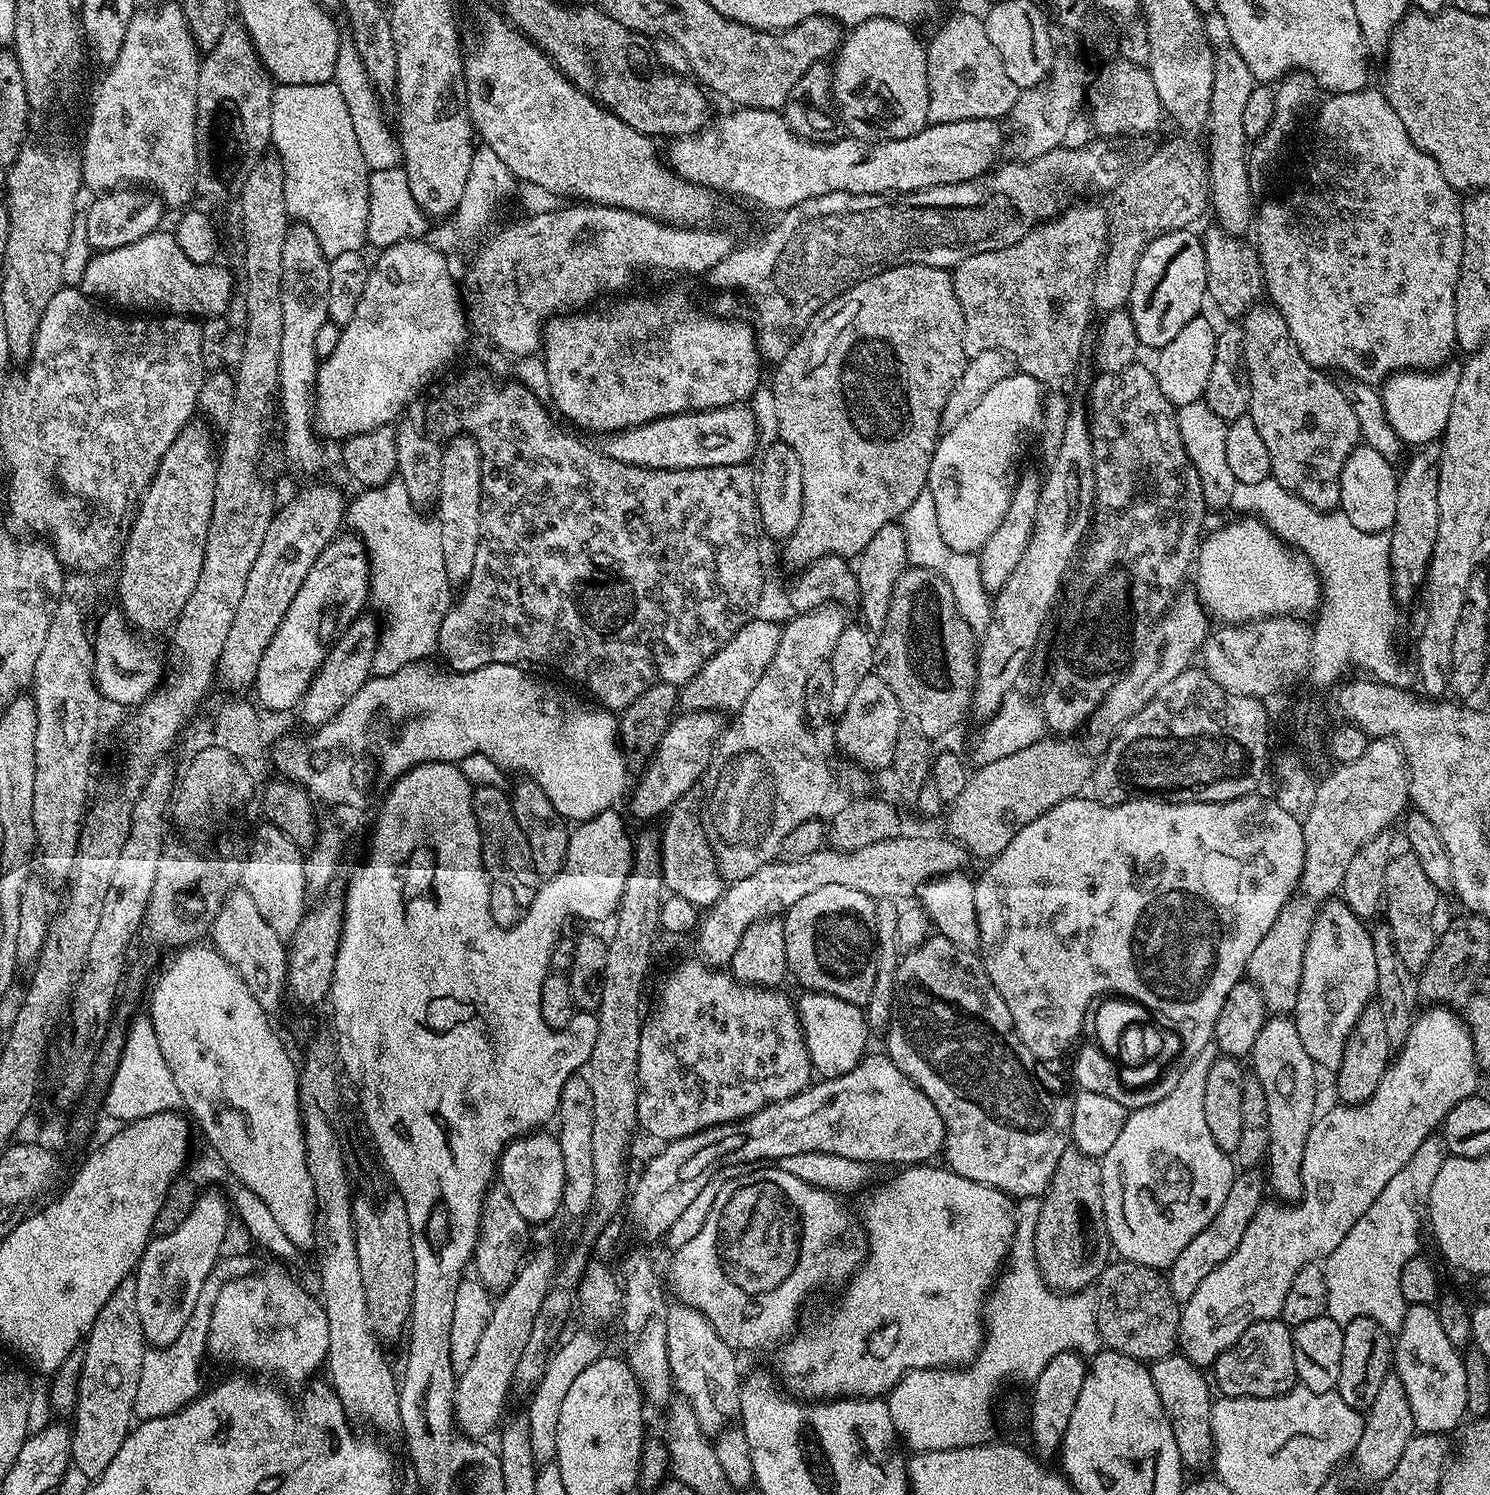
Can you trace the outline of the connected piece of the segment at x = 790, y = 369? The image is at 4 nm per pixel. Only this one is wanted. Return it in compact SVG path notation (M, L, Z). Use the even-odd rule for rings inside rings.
M900 264L896 268L887 268L844 289L839 296L832 297L812 315L804 327L804 333L794 342L790 354L786 354L786 358L775 365L776 373L772 376L772 412L776 415L779 439L794 446L794 454L798 454L798 460L802 462L802 518L798 518L798 526L783 541L786 563L793 564L793 569L800 570L806 564L813 564L820 556L859 557L860 552L866 550L866 542L870 542L870 538L874 538L882 526L903 517L910 502L914 502L914 498L918 498L918 494L925 492L928 487L930 462L936 441L942 435L942 410L946 406L946 398L950 398L950 390L954 390L958 378L962 378L962 370L966 370L969 359L964 349L962 306L958 306L952 272L947 268L925 264Z

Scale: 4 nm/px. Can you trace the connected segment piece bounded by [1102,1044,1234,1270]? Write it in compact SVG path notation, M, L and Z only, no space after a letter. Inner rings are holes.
M1212 1044L1202 1046L1190 1062L1190 1066L1178 1076L1178 1086L1158 1102L1150 1106L1133 1108L1124 1117L1122 1131L1114 1146L1106 1150L1102 1158L1104 1170L1104 1217L1108 1238L1115 1255L1142 1266L1167 1270L1186 1246L1206 1229L1210 1220L1226 1202L1226 1194L1232 1185L1234 1160L1229 1153L1214 1142L1206 1127L1206 1074L1218 1059Z

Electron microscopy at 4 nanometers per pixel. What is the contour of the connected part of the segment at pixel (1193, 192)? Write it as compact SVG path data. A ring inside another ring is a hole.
M1191 139L1172 140L1164 144L1153 156L1148 156L1137 168L1125 171L1115 188L1111 189L1112 201L1106 204L1108 214L1108 246L1104 250L1104 259L1100 261L1100 269L1096 271L1092 307L1097 313L1107 314L1119 312L1130 298L1130 290L1134 286L1134 274L1146 246L1167 232L1178 232L1192 226L1203 212L1210 208L1208 198L1208 161L1191 144Z

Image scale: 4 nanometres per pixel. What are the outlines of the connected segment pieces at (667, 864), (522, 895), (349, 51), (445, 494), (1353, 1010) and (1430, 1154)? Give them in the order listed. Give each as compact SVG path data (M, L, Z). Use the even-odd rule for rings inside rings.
M695 791L682 794L678 802L669 808L663 817L664 828L660 832L660 857L664 887L671 895L695 905L698 910L707 910L718 902L726 887L720 867L716 865L714 854L710 850L708 835L700 821L702 800Z
M492 784L473 787L472 809L476 815L476 825L480 835L480 853L484 870L492 880L502 882L515 895L518 906L526 910L534 902L540 889L542 878L532 867L534 858L530 858L530 842L522 834L518 822L512 813L512 802L507 791L495 788Z
M341 35L338 46L338 58L334 66L334 81L341 90L346 100L346 107L350 110L351 121L354 124L355 137L358 140L359 149L365 159L366 166L371 171L387 170L401 163L400 142L395 131L388 129L384 121L382 101L372 89L370 78L366 74L366 66L362 66L362 58L358 58L356 43L351 35Z
M456 434L449 444L443 445L442 484L440 496L434 505L434 519L440 527L442 538L442 562L446 564L446 578L449 585L463 586L470 578L470 570L474 570L474 554L478 554L478 538L480 537L480 518L482 515L482 497L484 491L480 485L480 451L475 440L467 434Z
M1333 898L1321 904L1302 958L1302 982L1294 1013L1298 1038L1302 1038L1302 1047L1317 1069L1339 1068L1348 1035L1354 1030L1362 1010L1373 1003L1377 982L1369 925L1356 916L1343 899Z
M1432 1135L1414 1150L1414 1158L1386 1182L1382 1194L1374 1198L1374 1203L1354 1226L1350 1226L1350 1234L1342 1238L1338 1250L1334 1250L1323 1261L1326 1274L1326 1306L1327 1316L1341 1326L1354 1318L1374 1318L1382 1330L1390 1334L1400 1331L1402 1322L1408 1313L1408 1303L1402 1298L1402 1266L1410 1262L1410 1258L1421 1255L1420 1224L1422 1228L1422 1212L1416 1209L1416 1203L1427 1201L1430 1186L1434 1186L1434 1178L1438 1170L1442 1170L1442 1162L1446 1158L1444 1141L1439 1135Z

